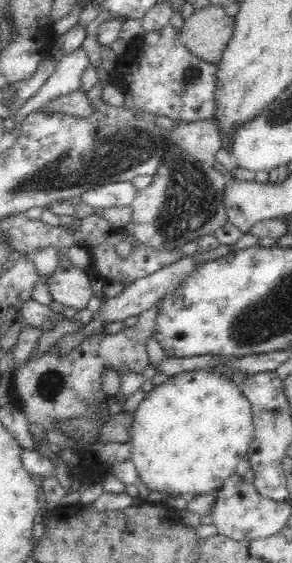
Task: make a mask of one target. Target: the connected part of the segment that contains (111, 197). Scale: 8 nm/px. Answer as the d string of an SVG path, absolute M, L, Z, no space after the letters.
M114 182L83 192L75 201L83 202L95 209L129 207L135 198L136 190L127 182Z

